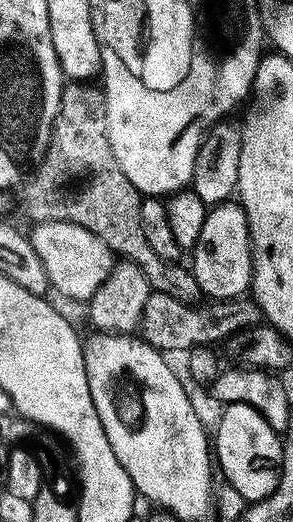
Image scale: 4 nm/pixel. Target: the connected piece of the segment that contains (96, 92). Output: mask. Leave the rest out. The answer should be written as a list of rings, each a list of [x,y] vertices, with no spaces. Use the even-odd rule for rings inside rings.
[[[72,82],[65,87],[60,116],[52,132],[52,141],[39,164],[36,185],[32,188],[32,212],[37,216],[37,221],[70,222],[74,226],[90,230],[90,234],[102,238],[102,242],[106,242],[106,246],[110,246],[110,250],[116,253],[117,257],[123,258],[127,263],[138,265],[142,274],[146,274],[153,292],[170,294],[170,298],[178,298],[178,302],[194,305],[199,305],[205,299],[204,292],[198,286],[198,278],[191,270],[187,267],[179,268],[179,263],[158,258],[150,242],[146,242],[146,234],[142,227],[144,200],[134,182],[126,178],[122,165],[118,163],[118,158],[114,154],[114,146],[110,146],[108,103],[103,87],[92,82]]]

